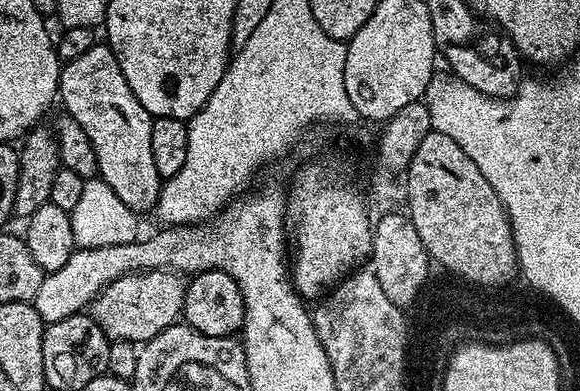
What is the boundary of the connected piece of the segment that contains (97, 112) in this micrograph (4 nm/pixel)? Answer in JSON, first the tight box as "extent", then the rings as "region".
{"extent":[58,45,163,213],"region":[[[109,45],[92,46],[86,53],[65,64],[58,72],[58,94],[63,103],[65,114],[71,115],[84,129],[88,141],[92,141],[92,149],[96,149],[96,165],[98,175],[116,192],[116,197],[128,205],[136,213],[153,212],[158,205],[162,192],[163,177],[156,173],[156,161],[152,158],[152,125],[154,119],[136,101],[136,93],[128,89],[128,81],[124,81],[124,73],[120,73],[120,61],[112,53]]]}

